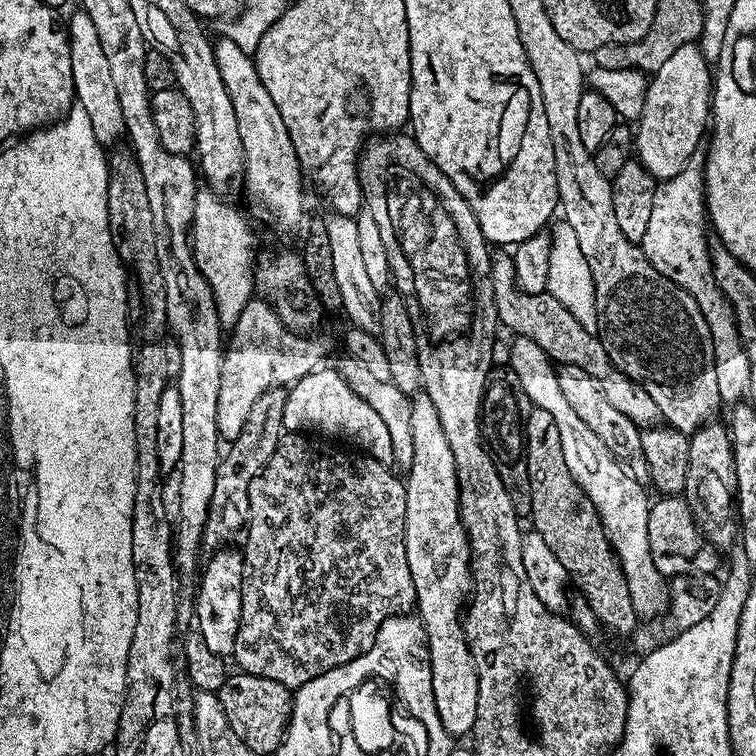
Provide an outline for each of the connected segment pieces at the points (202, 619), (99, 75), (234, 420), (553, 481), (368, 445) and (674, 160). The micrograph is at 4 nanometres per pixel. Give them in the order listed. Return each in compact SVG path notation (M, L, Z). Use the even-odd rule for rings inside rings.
M227 547L225 551L215 551L212 562L199 577L200 589L196 592L196 624L200 636L214 654L225 658L232 656L236 635L240 629L242 614L242 586L244 585L244 554L235 547ZM204 572L204 577L203 576Z
M76 10L72 21L67 21L66 31L70 46L70 70L76 87L75 99L82 106L82 110L86 110L101 146L109 146L115 140L123 141L126 129L122 122L122 106L118 103L118 90L114 87L110 61L106 59L106 54L102 54L102 41L94 31L94 22L90 22L83 10Z
M253 298L242 314L231 325L232 341L227 341L220 362L220 389L218 390L218 414L216 425L221 441L231 442L242 434L243 423L250 414L251 404L268 389L287 385L284 376L276 376L276 336L283 325L273 309L263 299Z
M533 407L524 421L524 456L528 460L532 491L531 527L542 536L562 566L566 566L574 588L586 598L590 610L598 618L601 629L616 636L631 637L638 627L638 613L620 559L608 539L594 502L574 482L574 474L566 466L562 454L562 438L554 417L546 410Z
M324 366L317 371L305 372L288 390L288 396L283 397L283 431L285 433L312 434L324 431L326 435L333 436L333 438L328 438L343 442L345 445L353 444L353 446L348 446L359 450L365 456L371 456L379 464L391 465L393 463L393 447L385 423L369 403L354 394L338 371Z
M695 43L676 50L660 69L651 73L645 105L634 128L634 156L653 180L669 180L697 155L700 139L705 139L712 110L714 72Z

